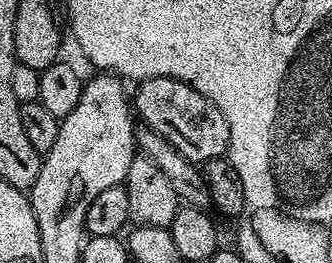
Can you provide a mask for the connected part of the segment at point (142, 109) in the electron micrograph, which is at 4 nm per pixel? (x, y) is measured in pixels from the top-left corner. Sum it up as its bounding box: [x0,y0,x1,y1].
[133,78,229,164]

